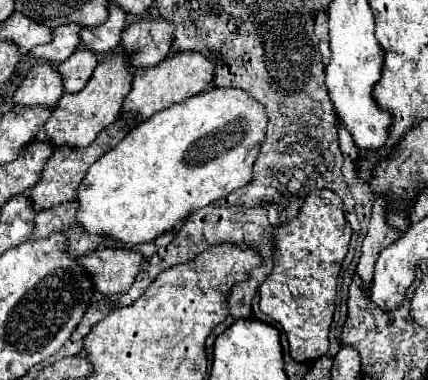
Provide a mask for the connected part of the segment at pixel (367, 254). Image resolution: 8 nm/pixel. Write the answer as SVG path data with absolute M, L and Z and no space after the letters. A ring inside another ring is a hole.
M376 197L368 233L362 243L362 257L356 267L356 273L362 277L364 287L368 287L372 283L372 273L374 273L374 265L376 265L380 251L398 239L400 239L398 233L394 233L394 229L390 229L390 225L386 225L386 197Z

